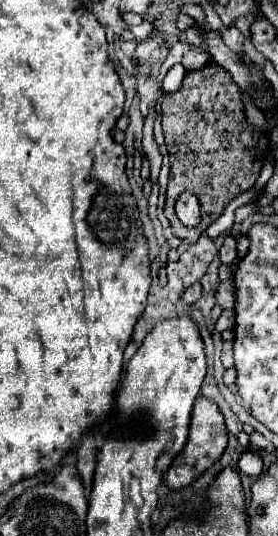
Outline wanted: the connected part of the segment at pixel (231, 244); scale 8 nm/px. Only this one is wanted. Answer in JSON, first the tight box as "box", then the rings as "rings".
{"box":[219,239,237,275],"rings":[[[225,239],[223,241],[223,247],[219,249],[219,259],[223,265],[229,265],[233,271],[231,275],[235,273],[235,261],[237,261],[237,251],[235,251],[235,239]]]}

